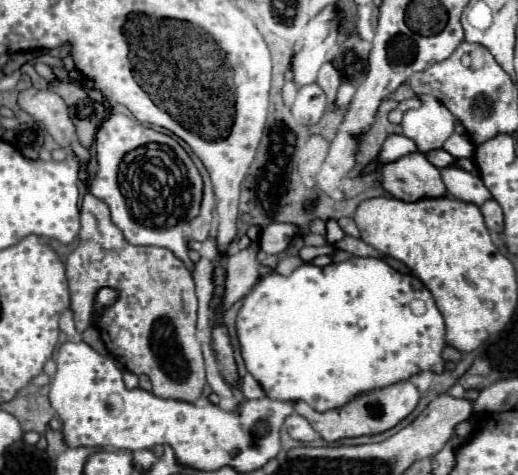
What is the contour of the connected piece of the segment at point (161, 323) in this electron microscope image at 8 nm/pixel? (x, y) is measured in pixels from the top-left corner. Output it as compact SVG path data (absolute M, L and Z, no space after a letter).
M87 193L85 201L81 205L81 231L79 231L79 243L69 253L67 261L67 281L69 281L69 293L71 293L71 311L75 317L75 327L81 333L83 327L91 325L93 317L93 299L95 291L99 287L115 287L121 291L117 303L109 307L103 317L97 321L97 329L103 333L103 341L113 357L125 365L125 369L137 373L137 375L149 375L153 383L153 393L157 397L177 399L193 403L199 399L205 387L205 367L203 367L203 355L199 341L195 339L195 321L197 321L197 297L195 297L195 283L191 277L191 271L185 267L185 263L175 257L173 251L165 247L145 247L145 245L131 245L121 229L111 221L111 211L107 203L97 199L95 195Z

